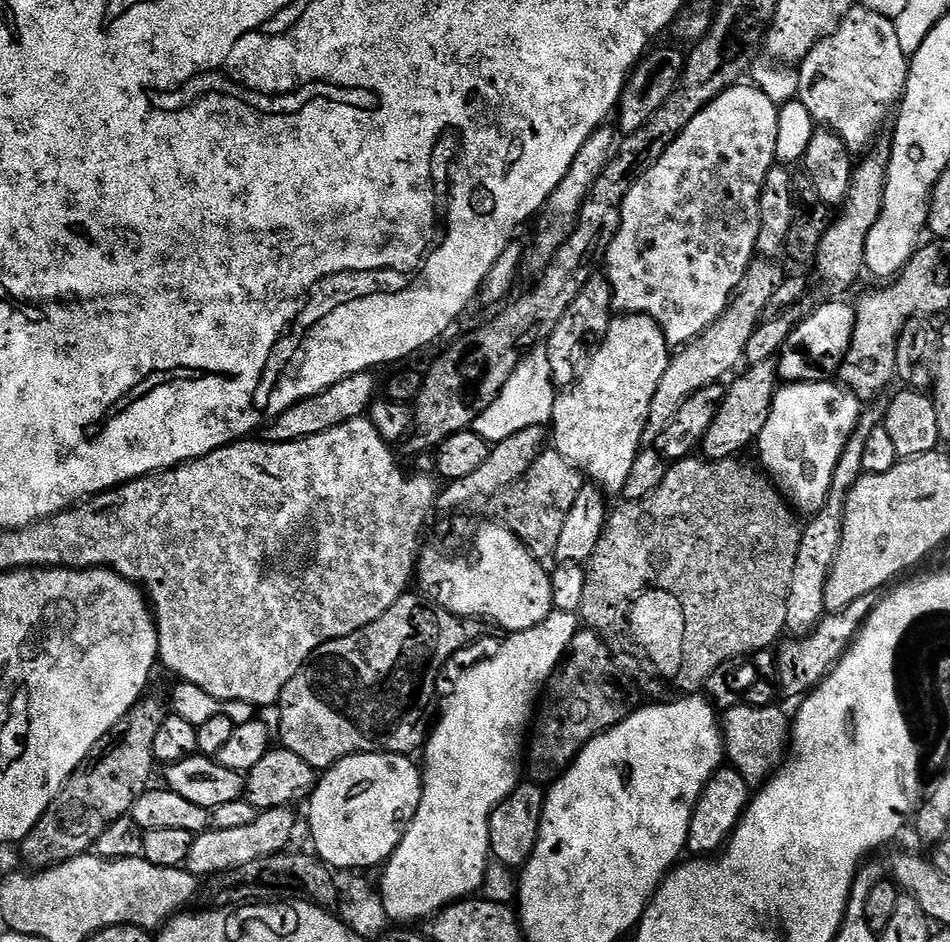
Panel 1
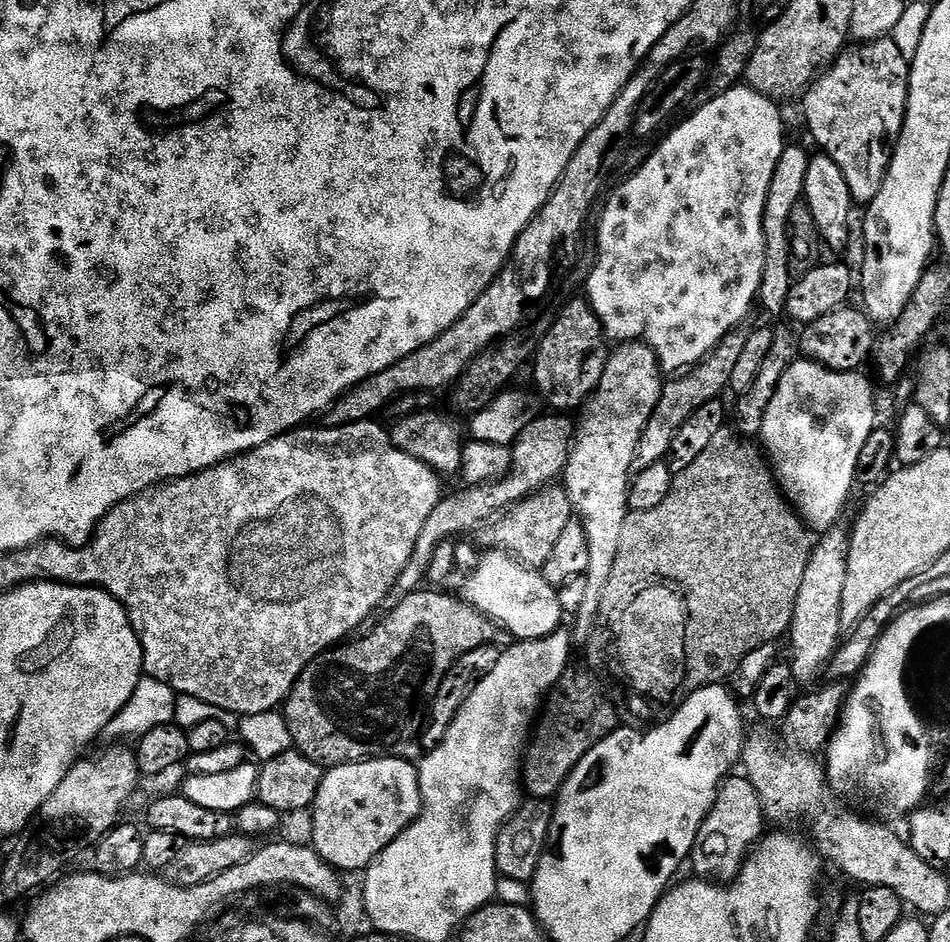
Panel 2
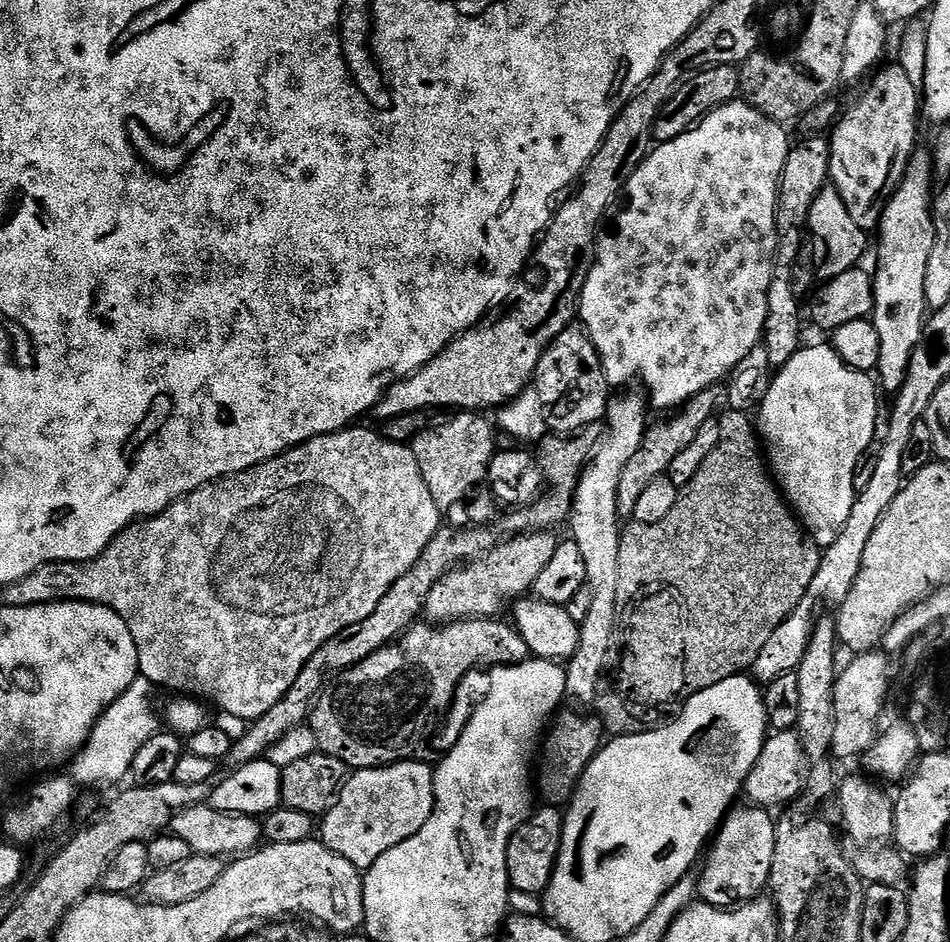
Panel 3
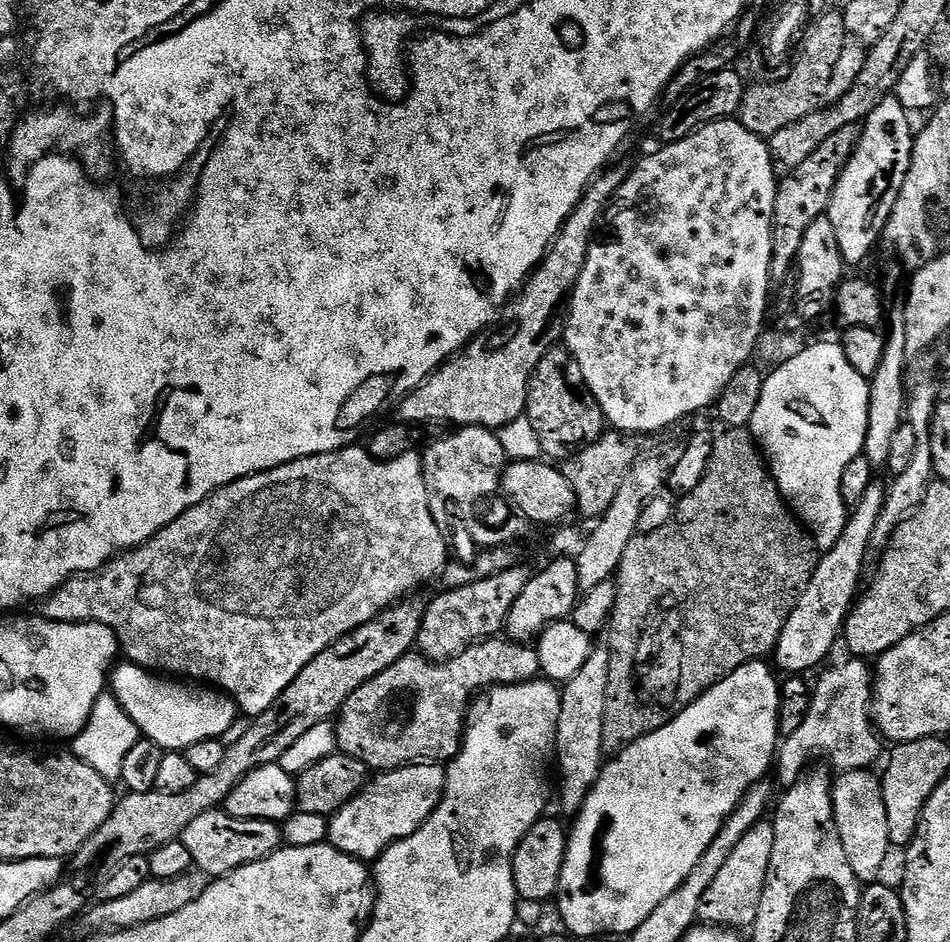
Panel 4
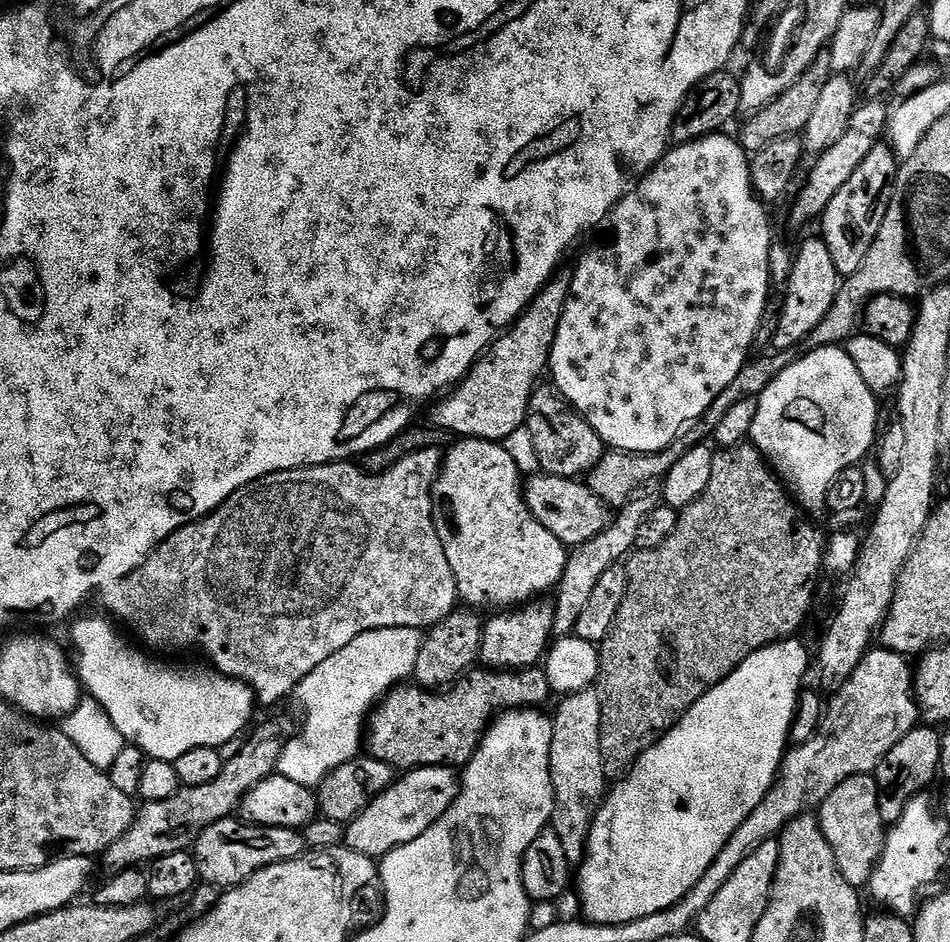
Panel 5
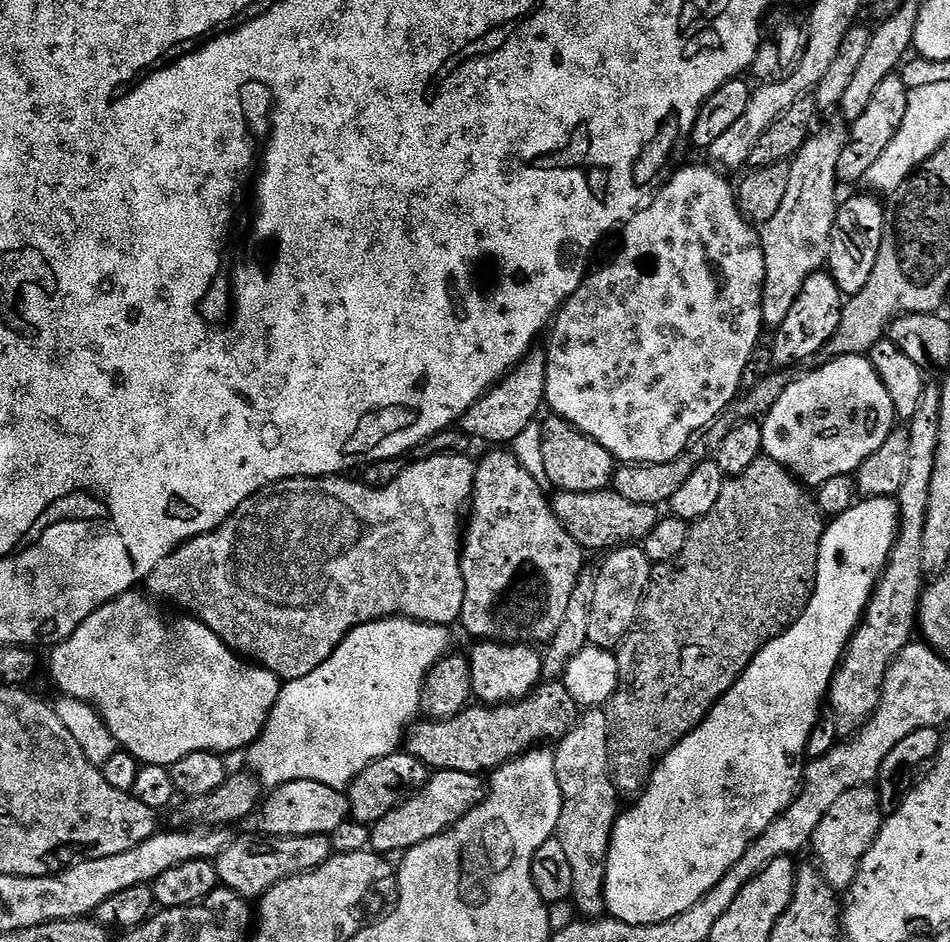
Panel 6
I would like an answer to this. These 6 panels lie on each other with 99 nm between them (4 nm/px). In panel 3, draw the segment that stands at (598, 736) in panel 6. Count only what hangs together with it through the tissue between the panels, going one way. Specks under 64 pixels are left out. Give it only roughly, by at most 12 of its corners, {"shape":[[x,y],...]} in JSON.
{"shape":[[639,391],[608,429],[572,499],[590,614],[566,662],[567,699],[591,705],[614,648],[618,478],[649,427]]}

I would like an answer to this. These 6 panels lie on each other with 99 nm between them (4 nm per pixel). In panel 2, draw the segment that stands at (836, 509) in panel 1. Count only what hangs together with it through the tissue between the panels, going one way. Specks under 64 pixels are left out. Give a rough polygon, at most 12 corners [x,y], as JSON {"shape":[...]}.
{"shape":[[849,525],[815,541],[786,633],[797,685],[842,643]]}

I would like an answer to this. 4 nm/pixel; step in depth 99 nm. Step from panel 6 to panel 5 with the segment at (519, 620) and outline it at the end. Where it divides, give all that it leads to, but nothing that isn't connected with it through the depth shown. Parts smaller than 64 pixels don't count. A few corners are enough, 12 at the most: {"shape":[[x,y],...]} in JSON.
{"shape":[[460,438],[435,491],[469,609],[559,585],[569,549],[528,508],[503,443]]}

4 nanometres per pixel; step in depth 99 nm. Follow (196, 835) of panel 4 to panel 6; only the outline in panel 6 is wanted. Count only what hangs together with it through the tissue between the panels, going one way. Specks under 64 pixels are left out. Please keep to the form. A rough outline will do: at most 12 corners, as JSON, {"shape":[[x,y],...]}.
{"shape":[[328,836],[229,839],[219,883],[245,898],[322,866]]}

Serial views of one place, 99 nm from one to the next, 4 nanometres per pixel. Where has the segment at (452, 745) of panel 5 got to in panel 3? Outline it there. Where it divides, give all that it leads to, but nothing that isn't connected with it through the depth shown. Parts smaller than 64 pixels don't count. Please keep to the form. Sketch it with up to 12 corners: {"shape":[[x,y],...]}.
{"shape":[[417,622],[310,708],[349,769],[427,761],[475,668],[529,659],[511,623]]}

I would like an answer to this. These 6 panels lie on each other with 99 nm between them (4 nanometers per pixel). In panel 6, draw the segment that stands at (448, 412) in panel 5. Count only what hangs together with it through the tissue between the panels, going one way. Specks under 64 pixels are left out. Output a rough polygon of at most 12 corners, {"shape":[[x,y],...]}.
{"shape":[[529,351],[460,417],[458,428],[508,446],[546,404],[546,356]]}

